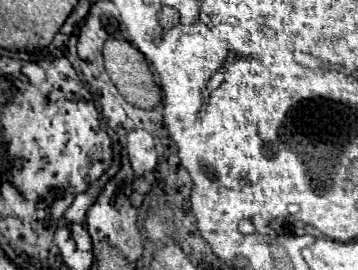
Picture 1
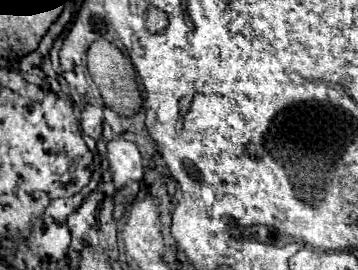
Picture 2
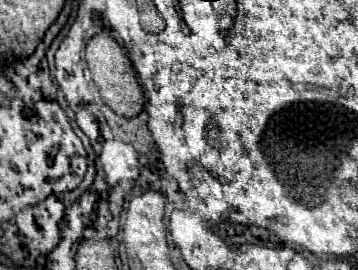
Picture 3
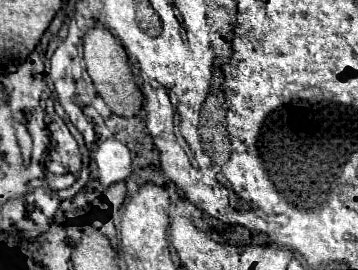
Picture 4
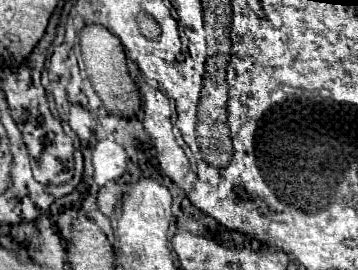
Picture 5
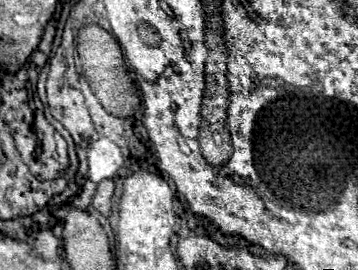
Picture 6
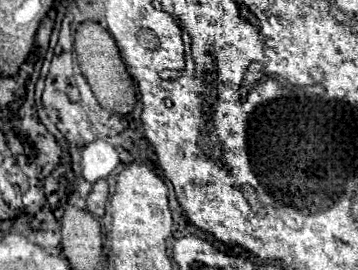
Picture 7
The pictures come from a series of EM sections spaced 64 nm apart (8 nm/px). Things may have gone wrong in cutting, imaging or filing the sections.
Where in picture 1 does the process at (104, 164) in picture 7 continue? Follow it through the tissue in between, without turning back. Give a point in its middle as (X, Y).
(141, 153)

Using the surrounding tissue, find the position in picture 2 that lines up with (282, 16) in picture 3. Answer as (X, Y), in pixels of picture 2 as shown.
(282, 14)

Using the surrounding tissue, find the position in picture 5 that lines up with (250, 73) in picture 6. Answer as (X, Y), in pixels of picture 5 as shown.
(249, 74)

